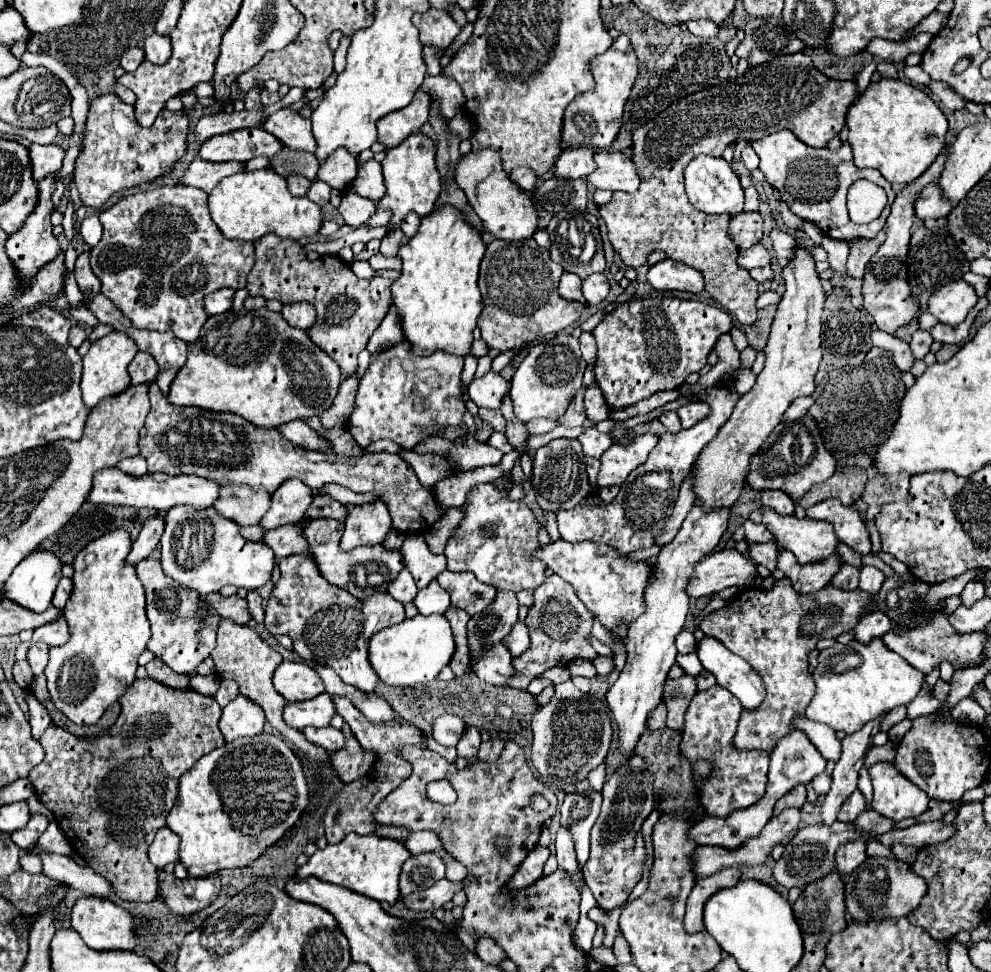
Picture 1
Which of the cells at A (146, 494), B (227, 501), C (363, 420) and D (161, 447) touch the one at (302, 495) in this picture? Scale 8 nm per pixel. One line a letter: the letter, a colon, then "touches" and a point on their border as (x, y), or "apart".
A: apart
B: touches (266, 511)
C: apart
D: touches (301, 481)

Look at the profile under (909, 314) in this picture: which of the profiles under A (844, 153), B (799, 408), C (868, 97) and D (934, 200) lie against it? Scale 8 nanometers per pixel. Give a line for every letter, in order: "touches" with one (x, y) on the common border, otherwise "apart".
A: touches (889, 212)
B: apart
C: touches (927, 168)
D: touches (917, 196)

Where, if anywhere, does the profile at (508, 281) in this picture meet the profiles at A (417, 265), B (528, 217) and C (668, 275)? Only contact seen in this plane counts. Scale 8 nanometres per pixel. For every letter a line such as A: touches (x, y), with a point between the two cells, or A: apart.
A: touches (483, 254)
B: touches (511, 240)
C: apart

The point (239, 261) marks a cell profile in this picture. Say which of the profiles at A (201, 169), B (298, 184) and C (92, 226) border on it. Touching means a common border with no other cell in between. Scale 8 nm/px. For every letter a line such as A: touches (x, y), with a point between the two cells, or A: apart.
A: touches (196, 187)
B: apart
C: touches (102, 231)

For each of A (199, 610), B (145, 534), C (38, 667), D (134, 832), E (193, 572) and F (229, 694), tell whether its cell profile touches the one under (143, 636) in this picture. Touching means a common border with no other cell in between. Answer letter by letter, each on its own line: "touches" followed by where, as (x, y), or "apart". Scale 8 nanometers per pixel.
A: touches (145, 605)
B: touches (127, 556)
C: touches (47, 660)
D: touches (127, 689)
E: apart
F: apart

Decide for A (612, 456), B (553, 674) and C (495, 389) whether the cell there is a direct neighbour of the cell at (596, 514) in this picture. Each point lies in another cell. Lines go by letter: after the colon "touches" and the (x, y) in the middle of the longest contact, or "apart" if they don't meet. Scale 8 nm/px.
A: touches (641, 463)
B: apart
C: apart

